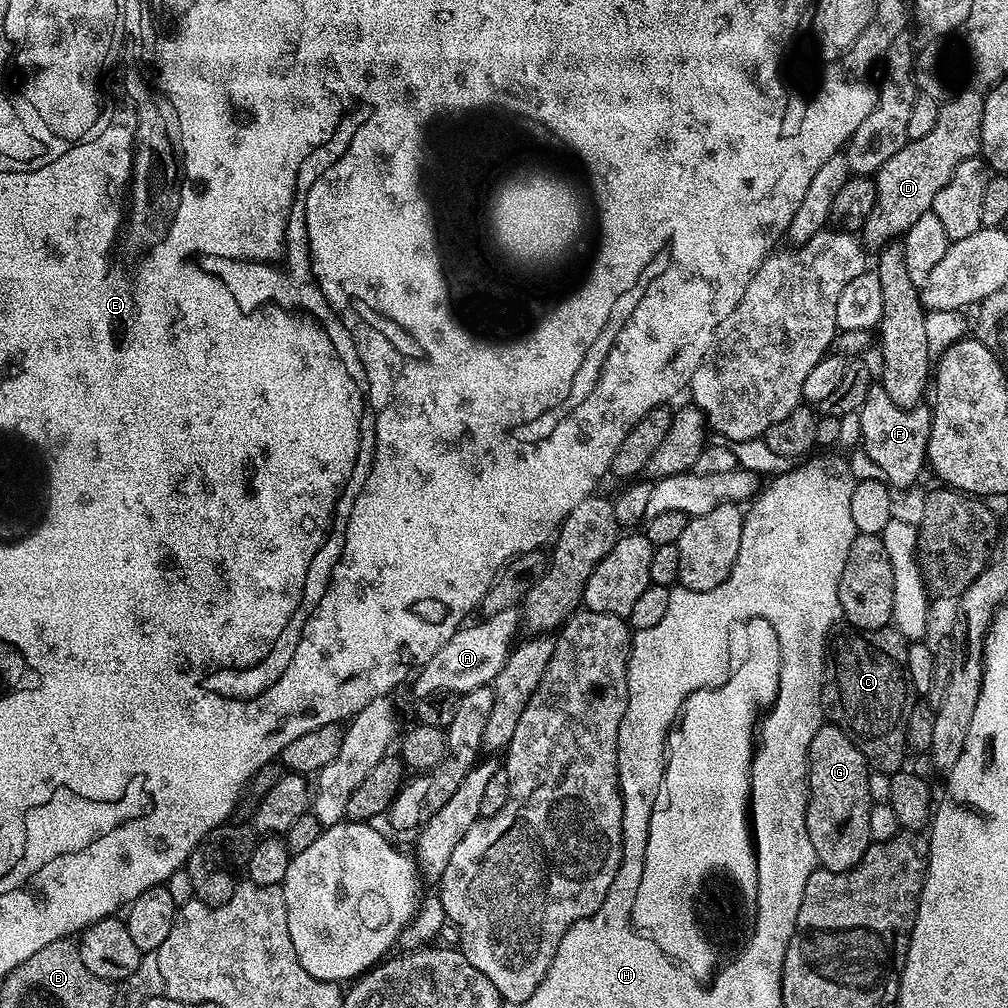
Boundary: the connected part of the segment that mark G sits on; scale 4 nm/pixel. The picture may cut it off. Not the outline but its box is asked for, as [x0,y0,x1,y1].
[806,723,872,872]

